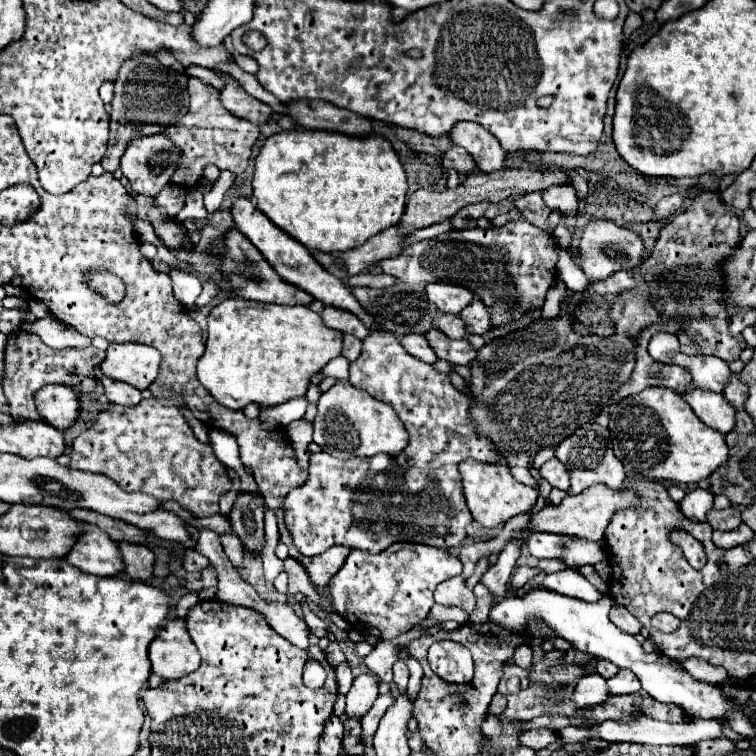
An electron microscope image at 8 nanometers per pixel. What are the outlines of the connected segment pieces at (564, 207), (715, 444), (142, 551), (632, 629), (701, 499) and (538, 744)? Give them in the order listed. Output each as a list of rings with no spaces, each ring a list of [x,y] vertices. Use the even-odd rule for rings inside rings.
[[[567,183],[567,187],[549,187],[543,191],[543,201],[547,203],[549,209],[559,209],[561,213],[567,213],[569,217],[575,215],[579,199],[577,199],[577,191],[571,183]]]
[[[647,387],[641,393],[629,395],[609,409],[609,431],[615,455],[623,461],[627,477],[643,475],[647,479],[671,479],[679,483],[699,483],[709,477],[729,457],[725,437],[715,429],[707,427],[685,403],[683,395],[669,387]]]
[[[119,541],[117,547],[119,547],[119,553],[121,553],[123,563],[125,563],[125,573],[131,579],[145,581],[153,575],[155,555],[153,555],[151,549],[147,549],[145,545],[127,543],[127,541]]]
[[[613,603],[613,607],[611,607],[609,617],[611,617],[611,621],[613,621],[623,633],[627,633],[627,635],[637,635],[639,629],[641,629],[641,623],[639,623],[629,611],[627,611],[625,607],[615,605],[615,603]]]
[[[693,489],[685,495],[685,499],[679,503],[683,515],[687,515],[691,521],[705,521],[707,513],[713,509],[715,495],[705,489]]]
[[[531,729],[531,731],[525,731],[521,737],[519,737],[521,745],[527,745],[527,747],[533,747],[533,749],[543,749],[551,743],[561,743],[559,739],[559,733],[555,729]]]

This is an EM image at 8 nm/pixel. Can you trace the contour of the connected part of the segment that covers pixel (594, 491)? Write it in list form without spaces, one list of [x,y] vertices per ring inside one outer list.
[[[593,485],[587,491],[581,491],[579,495],[565,497],[559,505],[547,505],[539,513],[531,515],[531,531],[547,531],[547,533],[565,533],[565,535],[577,535],[587,541],[601,541],[605,527],[609,525],[609,519],[613,517],[613,511],[635,507],[639,503],[639,497],[633,491],[611,491],[607,485]]]

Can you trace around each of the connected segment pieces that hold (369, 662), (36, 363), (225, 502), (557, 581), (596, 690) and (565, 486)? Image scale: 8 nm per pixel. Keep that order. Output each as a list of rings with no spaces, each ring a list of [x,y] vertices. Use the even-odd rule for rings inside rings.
[[[425,619],[425,623],[423,623],[419,629],[415,629],[415,631],[403,633],[403,635],[399,635],[399,637],[395,637],[395,639],[389,639],[389,641],[387,641],[387,639],[379,639],[377,645],[375,645],[375,649],[365,657],[365,665],[367,665],[369,671],[373,671],[381,681],[391,683],[391,681],[393,681],[393,671],[391,671],[391,667],[393,667],[393,663],[395,663],[395,653],[397,653],[397,649],[403,647],[403,645],[407,645],[407,643],[411,643],[413,639],[417,639],[425,627],[431,627],[431,625],[435,625],[435,623],[437,623],[437,621]]]
[[[15,331],[9,335],[7,339],[7,349],[5,349],[5,377],[3,377],[3,391],[5,397],[9,401],[11,407],[11,417],[13,419],[35,419],[41,421],[41,415],[37,413],[35,405],[33,405],[33,395],[47,383],[65,383],[69,387],[81,385],[75,383],[77,379],[95,379],[93,375],[93,367],[99,365],[103,361],[105,353],[89,347],[85,349],[85,369],[75,369],[79,365],[79,351],[77,349],[51,349],[47,347],[39,335],[33,333],[25,333],[25,331]],[[75,373],[75,377],[71,377]]]
[[[227,469],[227,473],[231,478],[233,485],[232,488],[225,495],[223,495],[219,501],[220,514],[226,517],[229,515],[231,509],[233,508],[233,503],[241,484],[240,478],[234,470]]]
[[[571,567],[569,569],[563,569],[563,571],[557,571],[557,573],[545,575],[543,587],[549,589],[549,591],[567,595],[567,597],[575,597],[575,599],[581,599],[581,601],[589,601],[589,603],[595,603],[595,601],[599,601],[603,597],[609,597],[607,591],[601,593],[579,571],[575,571]]]
[[[593,673],[593,675],[587,675],[583,677],[573,693],[571,693],[571,703],[575,707],[587,707],[591,703],[603,703],[609,695],[609,689],[607,689],[607,683],[605,679],[599,675],[599,673]]]
[[[557,457],[549,459],[549,461],[539,469],[539,475],[541,475],[545,481],[549,481],[553,487],[559,487],[559,489],[563,489],[563,491],[569,491],[569,475],[567,475],[563,463],[561,463]]]

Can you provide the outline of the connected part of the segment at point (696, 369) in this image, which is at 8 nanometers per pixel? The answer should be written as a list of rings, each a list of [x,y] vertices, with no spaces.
[[[677,349],[673,351],[673,359],[669,359],[669,363],[677,363],[681,367],[685,367],[691,373],[691,387],[699,387],[699,389],[707,389],[707,391],[723,391],[723,385],[727,383],[731,371],[729,365],[719,359],[719,357],[707,357],[707,355],[697,355],[697,357],[689,357],[679,353]]]

